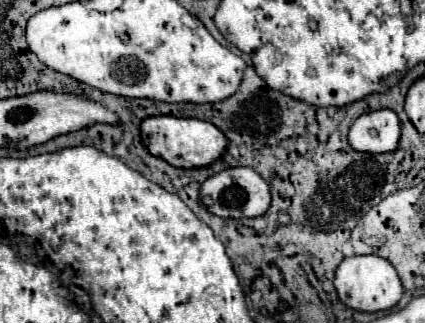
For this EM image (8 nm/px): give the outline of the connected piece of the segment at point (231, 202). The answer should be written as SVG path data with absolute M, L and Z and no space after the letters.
M227 168L207 178L199 190L199 202L219 218L253 218L263 216L271 204L269 186L251 168Z

